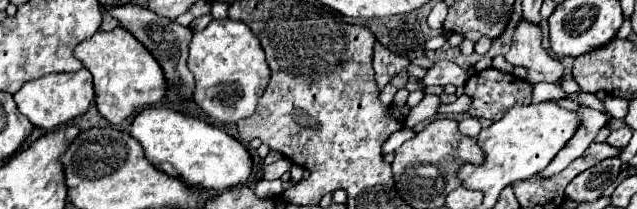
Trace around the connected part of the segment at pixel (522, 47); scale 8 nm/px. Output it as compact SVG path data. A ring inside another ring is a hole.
M521 24L515 30L513 46L505 54L505 60L513 66L523 66L527 70L527 82L559 82L563 78L563 64L551 58L541 46L541 28L535 24Z

